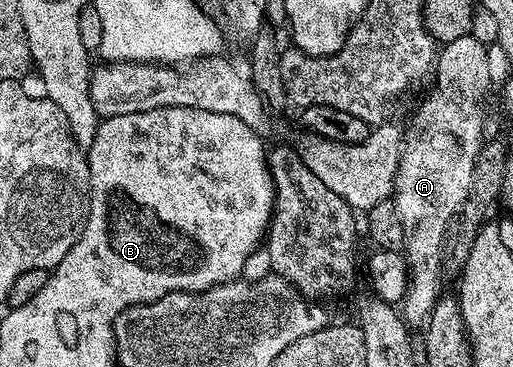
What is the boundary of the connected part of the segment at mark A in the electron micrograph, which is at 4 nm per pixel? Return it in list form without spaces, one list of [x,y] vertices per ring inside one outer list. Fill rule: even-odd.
[[[472,34],[444,43],[435,63],[437,87],[403,130],[391,200],[399,212],[399,224],[403,224],[403,253],[409,266],[409,287],[399,303],[399,313],[413,328],[428,323],[429,313],[439,300],[437,288],[443,283],[442,254],[449,225],[473,187],[475,160],[485,130],[485,114],[477,101],[491,89],[488,50],[488,45],[475,40]]]

